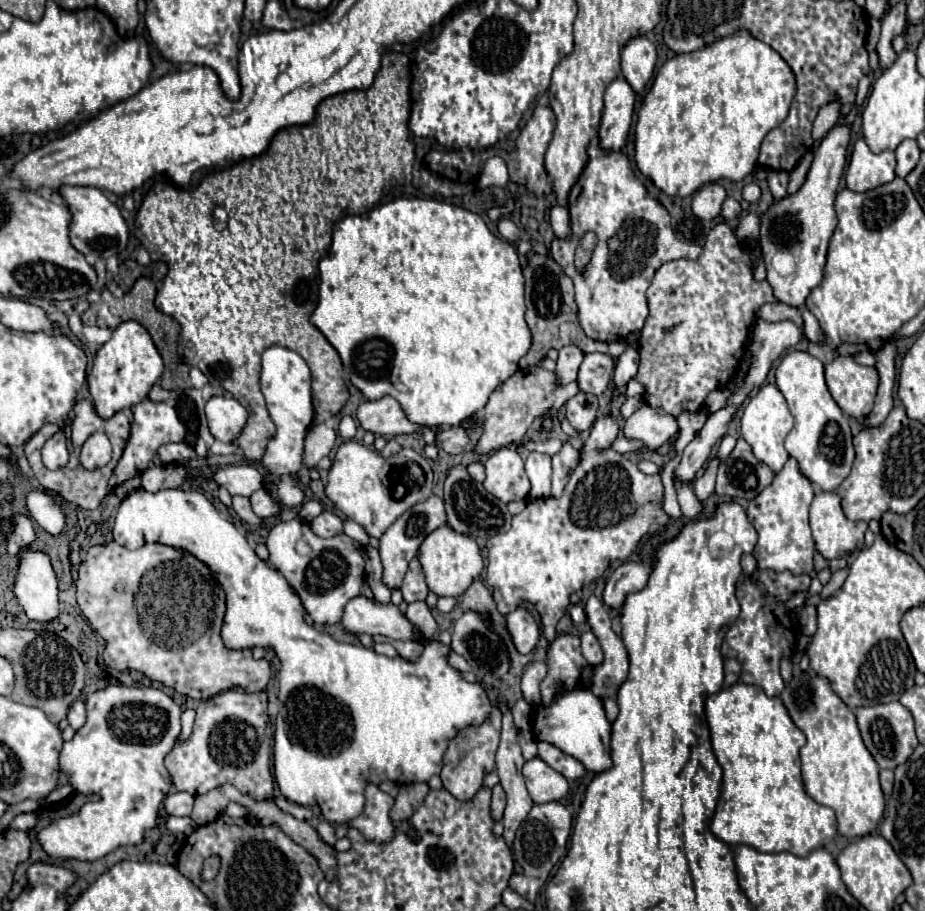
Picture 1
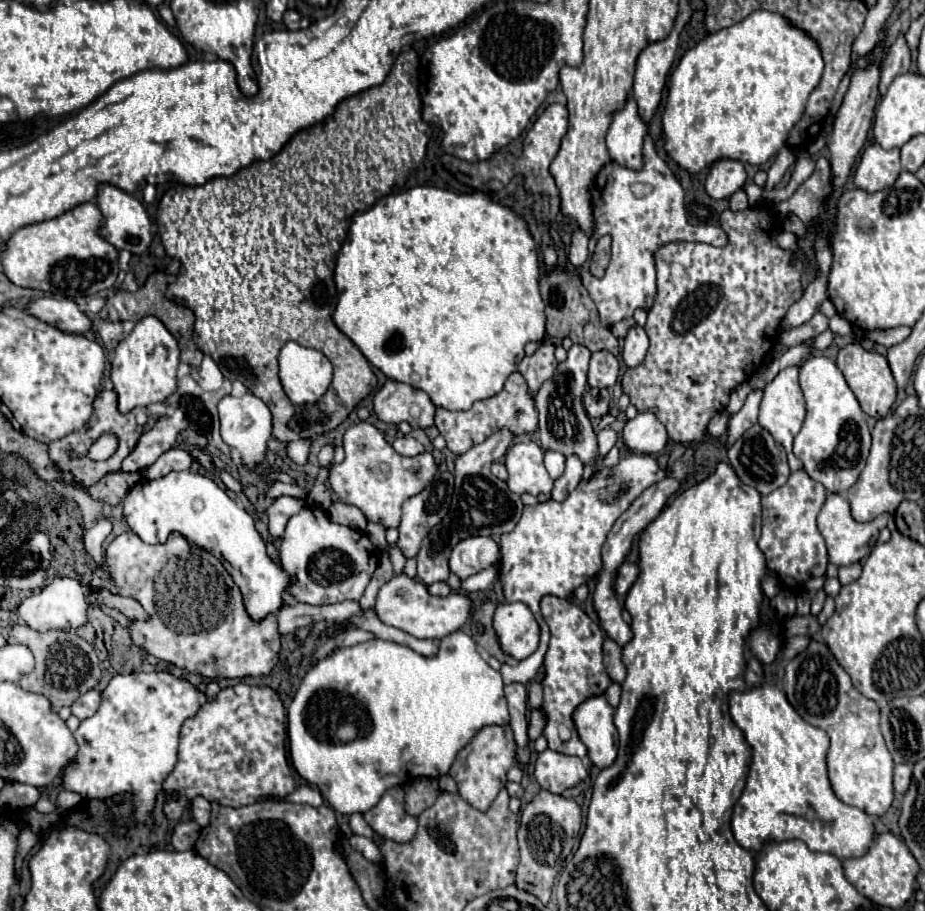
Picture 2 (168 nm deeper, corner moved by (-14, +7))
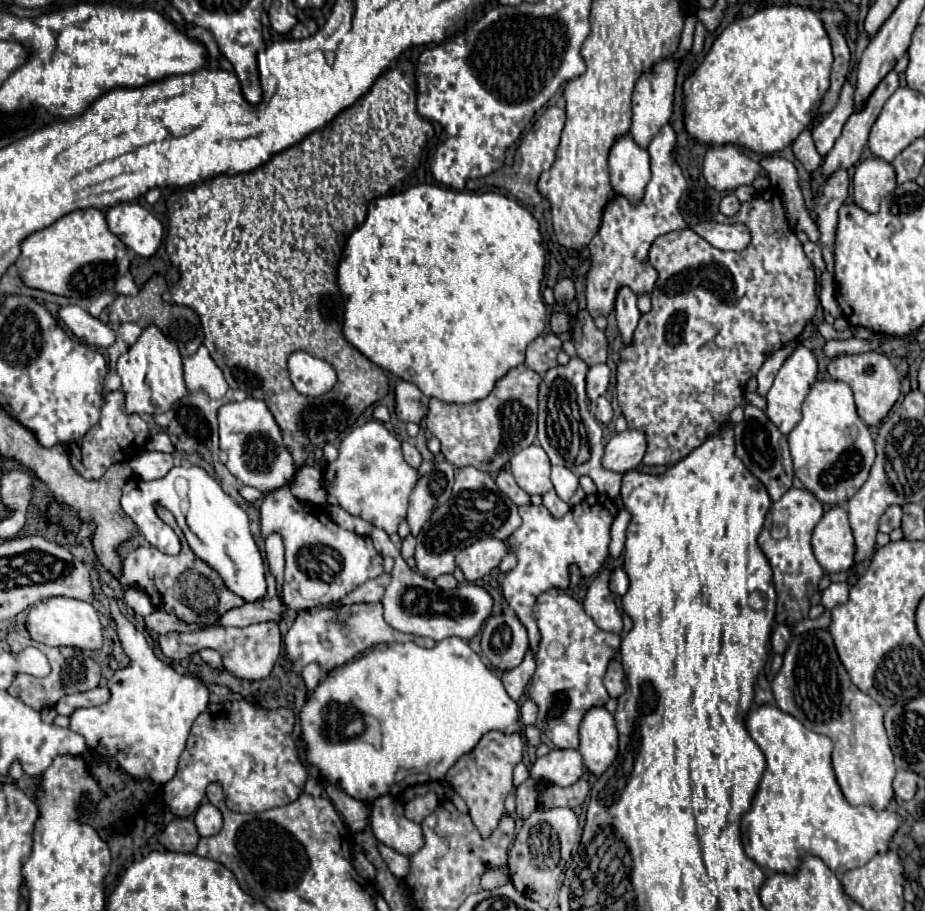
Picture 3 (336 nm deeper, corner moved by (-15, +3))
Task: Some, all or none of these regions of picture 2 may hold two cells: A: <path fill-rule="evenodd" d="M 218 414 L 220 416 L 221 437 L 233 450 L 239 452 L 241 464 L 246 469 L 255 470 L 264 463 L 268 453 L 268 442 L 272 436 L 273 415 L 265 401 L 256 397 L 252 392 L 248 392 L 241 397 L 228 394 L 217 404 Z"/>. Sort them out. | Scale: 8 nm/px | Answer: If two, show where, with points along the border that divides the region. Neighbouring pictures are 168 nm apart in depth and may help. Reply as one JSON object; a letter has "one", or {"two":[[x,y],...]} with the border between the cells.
{"A":"one"}

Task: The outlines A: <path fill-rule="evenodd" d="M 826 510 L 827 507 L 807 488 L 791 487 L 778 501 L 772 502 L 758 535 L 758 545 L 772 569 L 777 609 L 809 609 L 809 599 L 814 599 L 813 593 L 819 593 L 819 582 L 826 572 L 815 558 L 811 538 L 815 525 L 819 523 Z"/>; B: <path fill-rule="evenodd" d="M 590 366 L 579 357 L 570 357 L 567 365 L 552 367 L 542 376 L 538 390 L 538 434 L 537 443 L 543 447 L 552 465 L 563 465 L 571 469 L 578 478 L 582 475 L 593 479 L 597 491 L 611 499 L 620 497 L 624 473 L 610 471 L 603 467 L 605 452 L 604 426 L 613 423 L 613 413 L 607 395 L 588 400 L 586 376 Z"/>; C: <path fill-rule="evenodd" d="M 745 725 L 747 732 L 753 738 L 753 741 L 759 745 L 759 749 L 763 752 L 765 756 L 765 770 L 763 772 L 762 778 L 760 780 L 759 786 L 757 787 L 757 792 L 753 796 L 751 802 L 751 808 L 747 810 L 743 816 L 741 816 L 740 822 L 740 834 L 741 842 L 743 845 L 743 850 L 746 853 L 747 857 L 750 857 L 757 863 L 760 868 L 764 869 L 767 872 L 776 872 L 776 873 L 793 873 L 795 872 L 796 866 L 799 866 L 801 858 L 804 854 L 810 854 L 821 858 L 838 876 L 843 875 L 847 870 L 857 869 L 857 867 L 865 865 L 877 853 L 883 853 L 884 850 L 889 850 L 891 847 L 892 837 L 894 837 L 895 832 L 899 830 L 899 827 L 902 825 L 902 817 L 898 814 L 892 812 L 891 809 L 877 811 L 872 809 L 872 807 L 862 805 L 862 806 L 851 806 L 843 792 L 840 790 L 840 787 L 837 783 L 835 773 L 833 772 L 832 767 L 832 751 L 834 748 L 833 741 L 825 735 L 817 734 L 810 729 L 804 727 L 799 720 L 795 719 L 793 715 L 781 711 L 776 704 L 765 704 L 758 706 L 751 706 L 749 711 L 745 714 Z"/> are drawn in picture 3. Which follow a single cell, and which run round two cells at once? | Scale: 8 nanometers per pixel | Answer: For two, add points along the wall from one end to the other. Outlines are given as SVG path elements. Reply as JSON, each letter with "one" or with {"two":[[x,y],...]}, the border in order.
{"A":"one","B":{"two":[[589,401],[587,404],[588,409],[603,426]]},"C":"one"}

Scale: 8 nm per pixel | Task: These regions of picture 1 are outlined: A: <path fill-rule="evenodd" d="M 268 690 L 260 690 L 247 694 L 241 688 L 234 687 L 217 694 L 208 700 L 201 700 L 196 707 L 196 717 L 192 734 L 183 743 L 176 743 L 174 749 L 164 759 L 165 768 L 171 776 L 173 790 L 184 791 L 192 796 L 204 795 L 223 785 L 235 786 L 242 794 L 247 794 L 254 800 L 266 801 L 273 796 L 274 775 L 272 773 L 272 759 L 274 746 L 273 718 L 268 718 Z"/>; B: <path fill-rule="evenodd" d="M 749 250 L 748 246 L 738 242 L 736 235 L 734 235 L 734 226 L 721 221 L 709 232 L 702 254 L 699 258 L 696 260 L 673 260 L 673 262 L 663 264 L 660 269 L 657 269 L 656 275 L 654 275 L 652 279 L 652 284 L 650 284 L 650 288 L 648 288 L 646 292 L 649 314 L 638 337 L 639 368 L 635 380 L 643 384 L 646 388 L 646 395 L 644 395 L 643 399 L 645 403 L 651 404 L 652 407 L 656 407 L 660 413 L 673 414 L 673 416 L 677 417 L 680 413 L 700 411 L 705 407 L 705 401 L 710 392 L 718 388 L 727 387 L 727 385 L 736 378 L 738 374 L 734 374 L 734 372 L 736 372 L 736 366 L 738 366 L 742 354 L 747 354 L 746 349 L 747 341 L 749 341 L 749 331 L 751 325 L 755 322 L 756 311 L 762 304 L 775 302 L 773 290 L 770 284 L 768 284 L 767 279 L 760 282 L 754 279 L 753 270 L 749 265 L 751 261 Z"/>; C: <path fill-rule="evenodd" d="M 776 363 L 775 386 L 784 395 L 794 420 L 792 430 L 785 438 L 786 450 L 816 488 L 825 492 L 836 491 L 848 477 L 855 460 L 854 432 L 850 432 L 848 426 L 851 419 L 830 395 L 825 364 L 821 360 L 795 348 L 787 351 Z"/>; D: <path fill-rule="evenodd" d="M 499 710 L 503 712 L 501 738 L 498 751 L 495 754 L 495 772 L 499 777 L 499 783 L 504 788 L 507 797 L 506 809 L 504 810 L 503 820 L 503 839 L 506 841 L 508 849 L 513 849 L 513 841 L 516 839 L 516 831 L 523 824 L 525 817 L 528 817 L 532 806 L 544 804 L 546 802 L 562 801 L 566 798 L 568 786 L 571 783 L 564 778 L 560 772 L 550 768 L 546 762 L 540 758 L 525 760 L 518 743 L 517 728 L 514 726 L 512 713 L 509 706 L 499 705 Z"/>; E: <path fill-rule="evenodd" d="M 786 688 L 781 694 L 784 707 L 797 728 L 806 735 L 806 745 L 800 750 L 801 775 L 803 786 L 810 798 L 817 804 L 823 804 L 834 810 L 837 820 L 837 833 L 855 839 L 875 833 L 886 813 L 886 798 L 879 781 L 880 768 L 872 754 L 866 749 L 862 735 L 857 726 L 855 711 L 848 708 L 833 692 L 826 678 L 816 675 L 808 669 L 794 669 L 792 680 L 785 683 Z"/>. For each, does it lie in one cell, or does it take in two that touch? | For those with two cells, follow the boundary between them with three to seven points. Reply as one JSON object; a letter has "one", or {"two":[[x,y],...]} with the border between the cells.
{"A":"one","B":"one","C":"one","D":{"two":[[527,761],[522,767],[522,775],[529,797],[534,802]]},"E":"one"}

